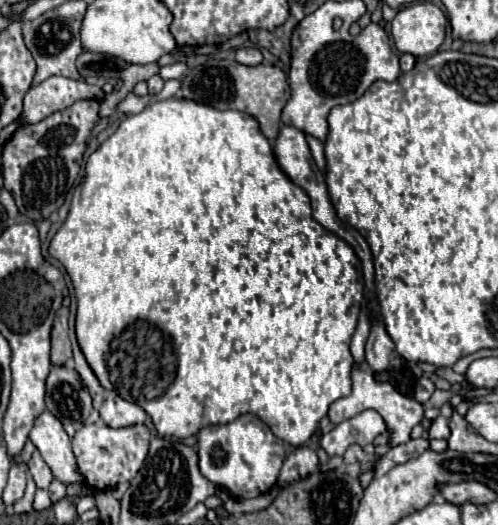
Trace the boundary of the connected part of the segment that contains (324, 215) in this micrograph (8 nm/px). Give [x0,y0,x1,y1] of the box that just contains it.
[274,126,374,290]

